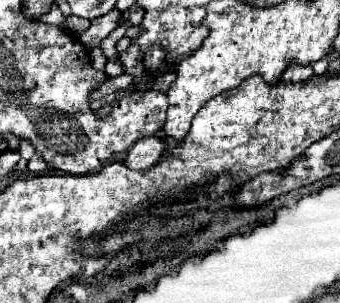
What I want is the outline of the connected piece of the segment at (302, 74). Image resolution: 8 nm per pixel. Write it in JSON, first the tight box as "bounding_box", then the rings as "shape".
{"bounding_box":[282,64,312,82],"shape":[[[290,64],[286,72],[282,74],[284,82],[306,82],[312,76],[312,66],[300,66],[300,64]]]}

